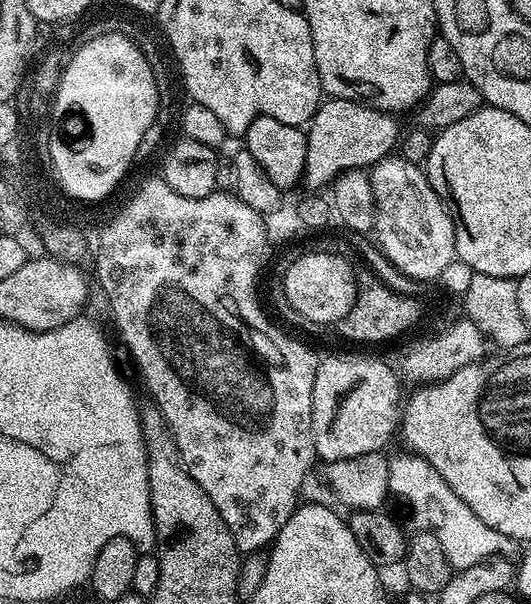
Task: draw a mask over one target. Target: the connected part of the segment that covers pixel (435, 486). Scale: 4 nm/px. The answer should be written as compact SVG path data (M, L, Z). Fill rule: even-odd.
M404 455L393 456L389 461L389 491L403 503L409 504L418 529L435 534L435 538L443 542L443 550L447 550L449 565L454 570L475 566L475 562L483 562L491 556L510 551L509 537L499 534L499 530L491 530L487 522L477 517L475 510L471 510L471 506L467 506L467 502L463 502L463 498L459 498L459 494L455 494L447 482L443 482L443 478L437 475L437 471L421 455Z

